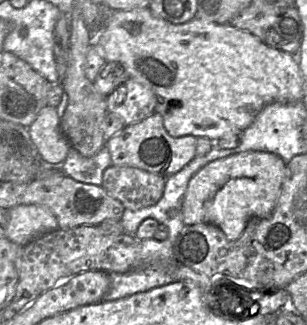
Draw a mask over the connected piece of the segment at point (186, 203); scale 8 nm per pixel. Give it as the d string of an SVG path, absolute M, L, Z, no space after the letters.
M262 151L241 152L208 163L188 183L181 208L184 225L213 224L223 231L229 241L236 241L250 219L266 218L272 214L285 177L286 165L278 155Z

